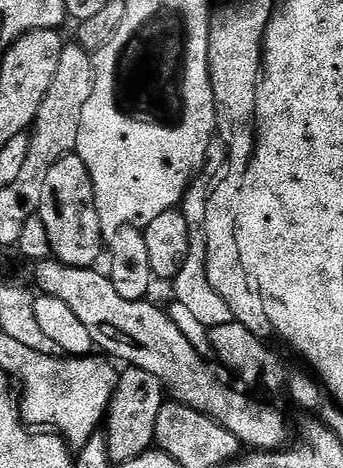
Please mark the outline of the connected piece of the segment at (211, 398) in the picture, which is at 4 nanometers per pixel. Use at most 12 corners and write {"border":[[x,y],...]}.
{"border":[[48,258],[42,295],[100,353],[153,374],[244,449],[292,443],[286,414],[226,384],[150,299]]}

